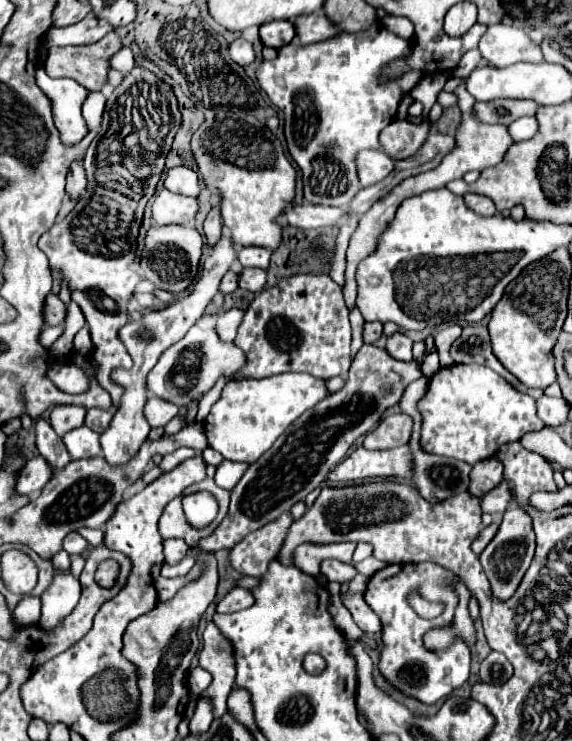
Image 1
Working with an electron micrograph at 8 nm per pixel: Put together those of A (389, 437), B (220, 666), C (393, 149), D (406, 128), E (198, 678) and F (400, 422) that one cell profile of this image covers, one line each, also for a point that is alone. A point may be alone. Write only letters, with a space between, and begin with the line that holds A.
A F
B
C D
E

